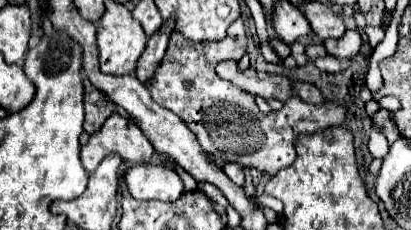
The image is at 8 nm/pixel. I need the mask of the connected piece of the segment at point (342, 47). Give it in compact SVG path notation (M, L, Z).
M353 28L353 30L347 30L343 38L329 38L329 42L323 42L323 46L327 48L327 52L335 58L353 58L361 46L363 46L363 38L361 38L361 32L359 28Z

